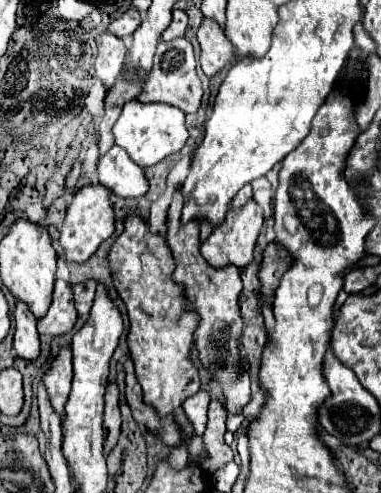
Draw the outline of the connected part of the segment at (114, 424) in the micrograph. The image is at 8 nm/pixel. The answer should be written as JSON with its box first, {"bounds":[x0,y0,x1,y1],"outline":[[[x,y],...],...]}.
{"bounds":[104,383,120,453],"outline":[[[110,383],[106,389],[106,409],[104,409],[104,453],[110,453],[120,435],[120,407],[118,407],[120,389],[116,383]]]}

